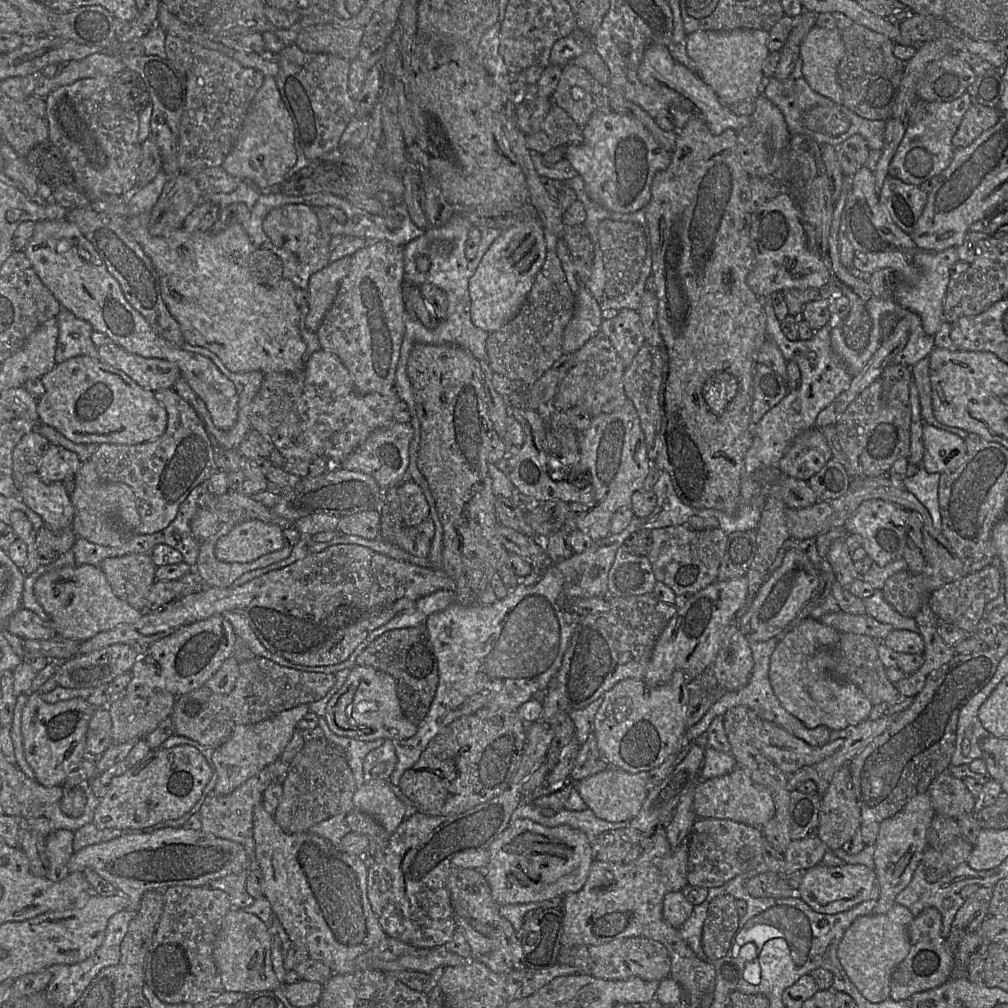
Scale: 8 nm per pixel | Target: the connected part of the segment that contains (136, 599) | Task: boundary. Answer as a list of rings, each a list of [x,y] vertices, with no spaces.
[[[149,553],[106,558],[99,567],[118,598],[136,610],[144,609],[148,593],[156,581],[157,566]]]

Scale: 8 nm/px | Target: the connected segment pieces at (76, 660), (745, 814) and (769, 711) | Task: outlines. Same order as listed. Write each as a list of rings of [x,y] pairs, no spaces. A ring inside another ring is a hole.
[[[118,643],[88,654],[77,654],[64,661],[53,674],[53,678],[59,686],[64,688],[94,689],[100,685],[110,683],[123,673],[130,672],[134,662],[141,655],[146,655],[148,648],[149,647],[141,646],[138,643]]]
[[[739,765],[726,775],[699,781],[695,786],[693,808],[698,818],[730,819],[753,827],[763,827],[775,813],[769,790],[755,783]]]
[[[772,637],[767,641],[749,643],[754,660],[754,666],[748,683],[736,691],[725,692],[722,697],[708,709],[708,711],[696,724],[686,729],[685,738],[687,741],[692,741],[704,734],[715,717],[723,716],[731,707],[743,705],[754,711],[760,719],[774,722],[793,736],[806,742],[808,745],[816,747],[816,739],[818,735],[820,735],[824,730],[828,730],[828,728],[823,725],[815,728],[807,728],[799,719],[785,710],[772,690],[768,671],[770,656],[778,642],[779,641],[776,637]]]

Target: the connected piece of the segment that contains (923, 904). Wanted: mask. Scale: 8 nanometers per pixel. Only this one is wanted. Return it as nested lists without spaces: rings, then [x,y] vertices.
[[[920,862],[912,875],[909,884],[897,895],[895,899],[895,903],[908,908],[914,916],[919,915],[925,908],[936,908],[942,916],[942,936],[946,939],[950,933],[951,924],[955,915],[965,901],[965,899],[963,899],[960,895],[961,889],[964,887],[961,880],[964,878],[981,876],[983,872],[987,872],[989,870],[974,870],[969,866],[968,862],[963,862],[952,871],[956,871],[956,875],[953,873],[951,876],[947,875],[945,878],[936,882],[928,882],[925,877],[924,865]]]

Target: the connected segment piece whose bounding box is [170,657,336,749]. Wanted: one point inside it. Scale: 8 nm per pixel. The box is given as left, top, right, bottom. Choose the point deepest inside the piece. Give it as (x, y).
(263, 689)

